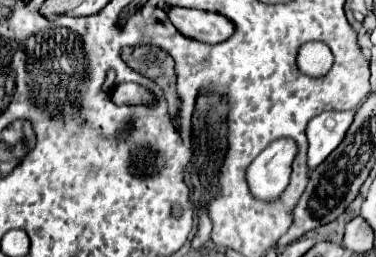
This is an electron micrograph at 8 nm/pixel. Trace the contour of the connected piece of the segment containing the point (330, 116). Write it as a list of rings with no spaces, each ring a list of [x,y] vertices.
[[[354,109],[350,111],[326,111],[316,115],[306,129],[308,135],[308,169],[316,169],[346,137],[348,127],[354,121]]]

